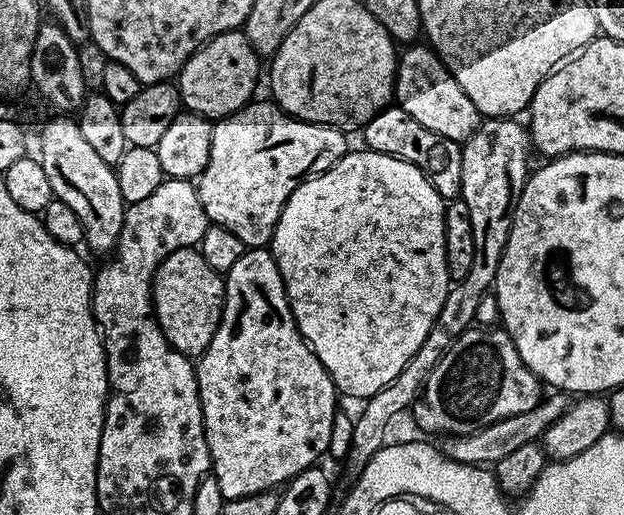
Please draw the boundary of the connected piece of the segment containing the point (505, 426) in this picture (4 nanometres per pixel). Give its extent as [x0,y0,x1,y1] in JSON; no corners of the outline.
[442,393,570,465]

